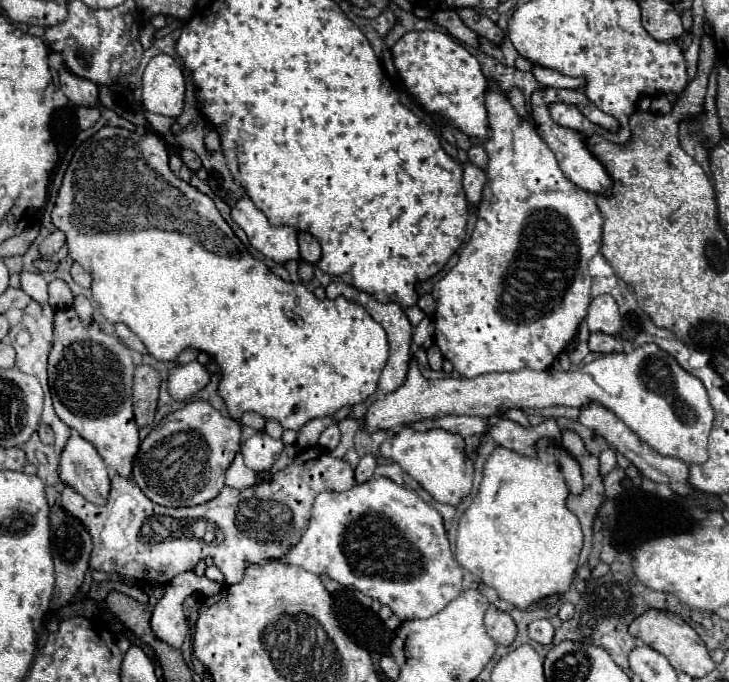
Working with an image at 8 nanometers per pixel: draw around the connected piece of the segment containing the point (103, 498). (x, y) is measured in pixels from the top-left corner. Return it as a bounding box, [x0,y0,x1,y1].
[59,435,111,505]

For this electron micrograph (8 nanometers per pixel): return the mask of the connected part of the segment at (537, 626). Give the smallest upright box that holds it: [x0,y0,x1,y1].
[529,619,555,645]

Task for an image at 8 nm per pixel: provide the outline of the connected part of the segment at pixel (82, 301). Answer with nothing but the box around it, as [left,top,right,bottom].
[73,295,93,325]

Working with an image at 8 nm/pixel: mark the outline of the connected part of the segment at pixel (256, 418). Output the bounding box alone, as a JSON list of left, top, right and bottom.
[241,411,265,429]

